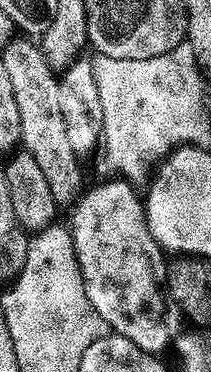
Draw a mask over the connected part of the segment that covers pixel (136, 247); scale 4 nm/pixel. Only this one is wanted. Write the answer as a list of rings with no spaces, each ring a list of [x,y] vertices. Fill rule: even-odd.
[[[114,178],[108,183],[99,183],[96,187],[88,186],[79,198],[74,200],[70,208],[72,211],[69,226],[73,249],[77,255],[77,265],[85,281],[85,293],[96,313],[107,322],[108,328],[114,334],[129,337],[129,341],[133,341],[133,345],[141,349],[152,353],[163,353],[179,331],[180,316],[171,315],[170,309],[167,308],[169,291],[165,286],[165,275],[163,279],[163,263],[159,260],[160,252],[151,234],[148,233],[147,223],[143,218],[144,200],[140,192],[138,195],[135,192],[138,190],[126,179]]]

